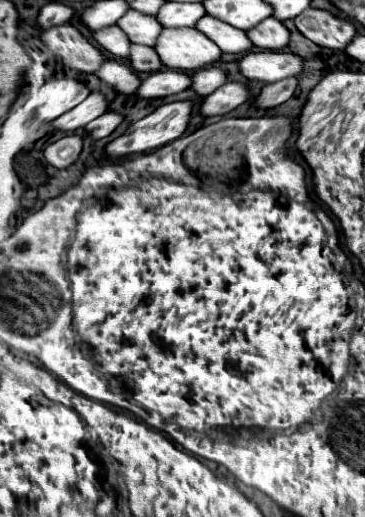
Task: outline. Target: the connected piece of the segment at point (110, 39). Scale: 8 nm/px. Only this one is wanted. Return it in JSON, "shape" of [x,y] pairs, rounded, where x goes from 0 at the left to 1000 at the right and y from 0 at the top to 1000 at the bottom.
{"shape":[[[307,48],[307,52],[290,52],[290,56],[258,60],[258,75],[263,75],[263,83],[274,83],[296,103],[307,103],[312,110],[345,114],[351,103],[356,103],[356,79],[345,75],[340,60],[329,60],[323,48]]]}

